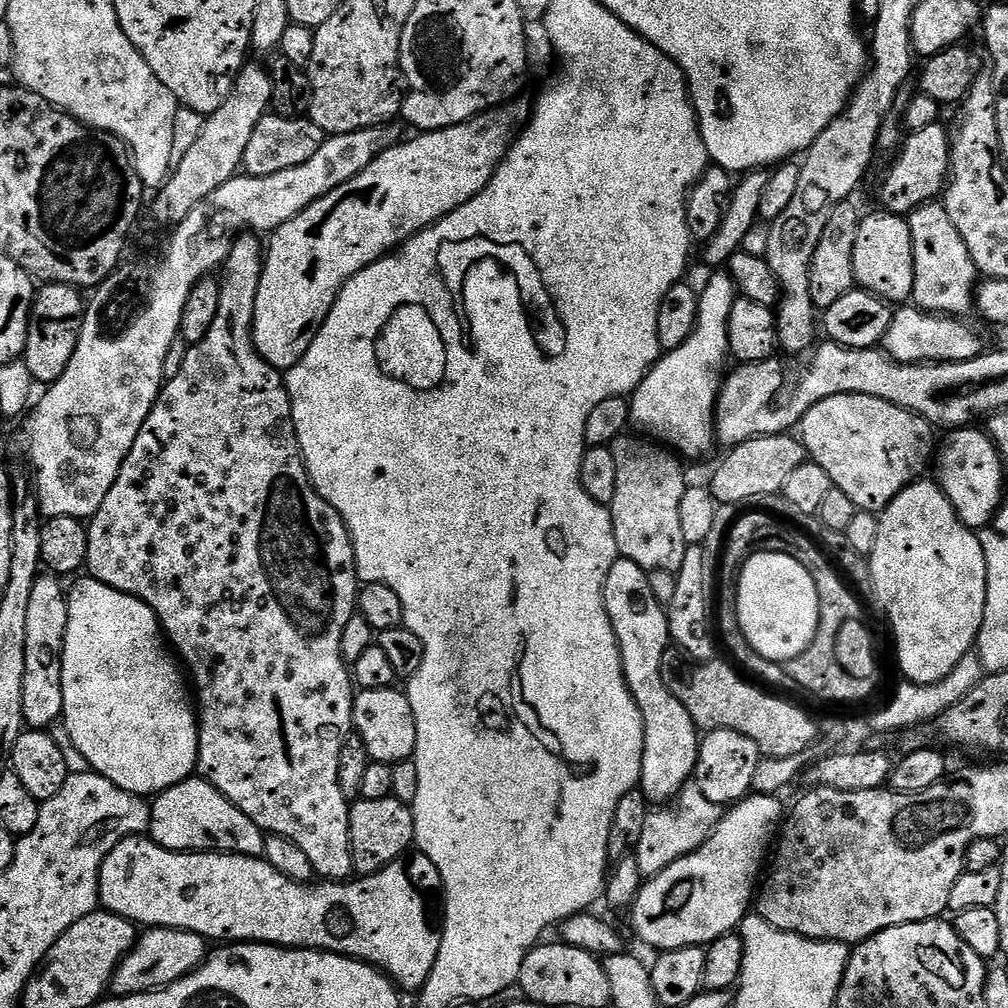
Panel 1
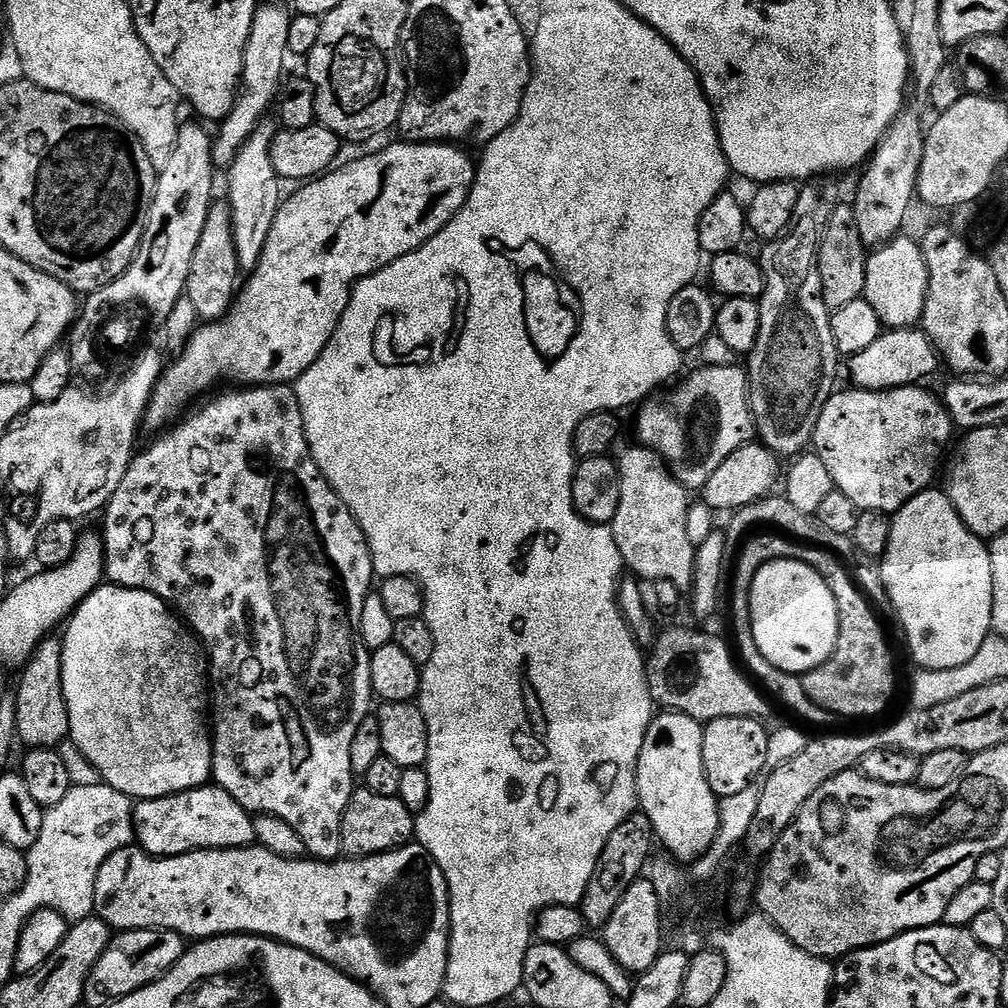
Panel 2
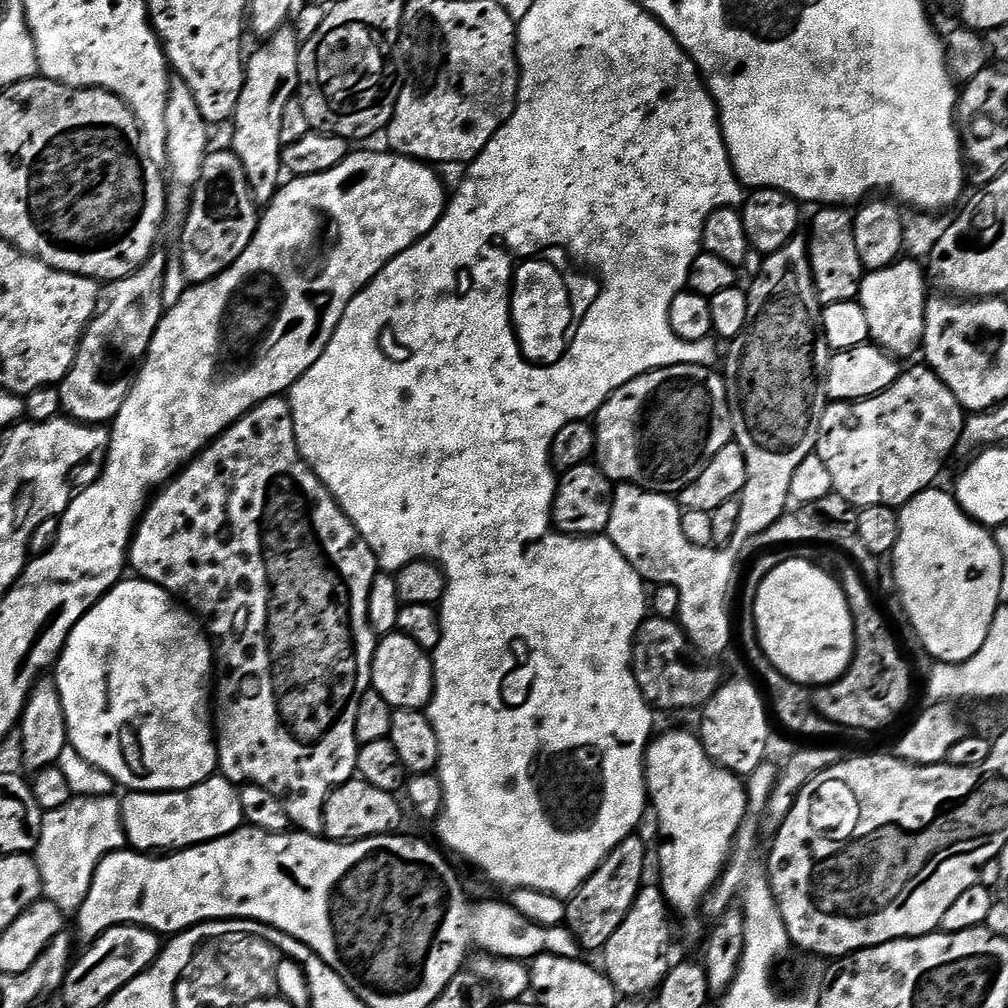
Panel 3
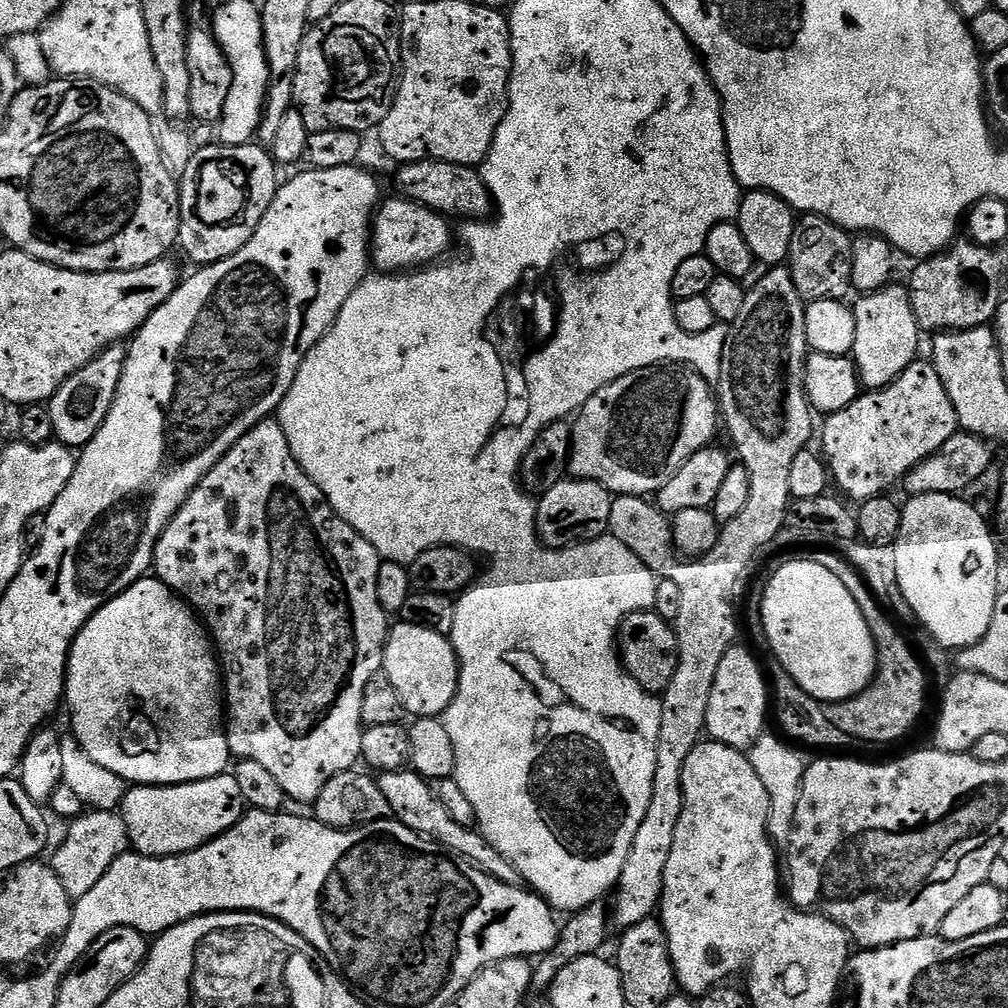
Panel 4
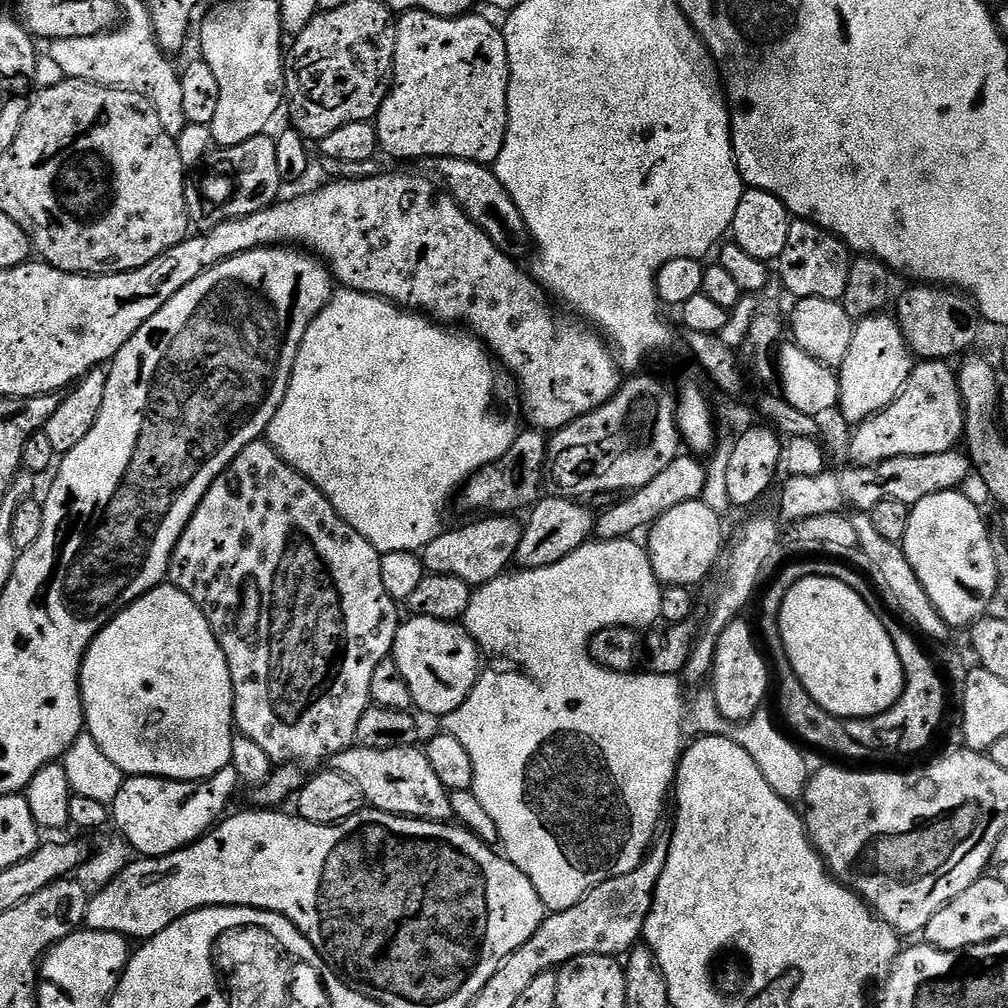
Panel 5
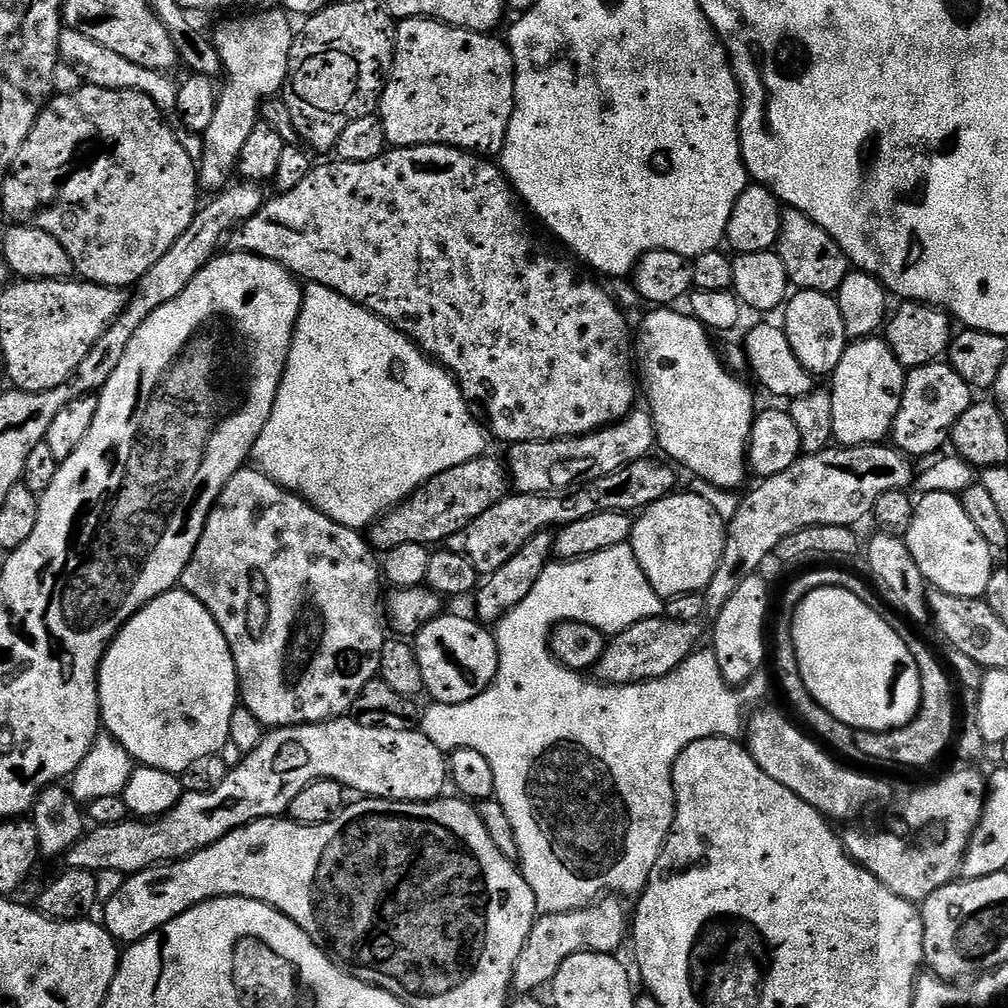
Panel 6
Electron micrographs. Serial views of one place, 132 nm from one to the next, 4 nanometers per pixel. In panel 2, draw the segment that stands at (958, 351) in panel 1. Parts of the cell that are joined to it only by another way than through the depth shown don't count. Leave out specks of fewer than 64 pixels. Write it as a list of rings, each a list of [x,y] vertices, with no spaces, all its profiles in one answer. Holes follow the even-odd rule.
[[[894,328],[881,331],[873,344],[866,346],[861,352],[856,352],[847,361],[848,372],[852,375],[852,380],[857,389],[867,390],[869,392],[886,392],[890,388],[906,388],[916,386],[921,383],[923,376],[928,376],[938,365],[936,348],[928,341],[923,331],[911,328]]]

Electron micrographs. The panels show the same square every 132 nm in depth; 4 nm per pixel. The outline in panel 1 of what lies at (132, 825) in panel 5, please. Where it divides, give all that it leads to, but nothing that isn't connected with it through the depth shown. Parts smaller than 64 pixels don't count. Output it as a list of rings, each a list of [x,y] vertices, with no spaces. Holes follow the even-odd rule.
[[[189,778],[165,792],[159,793],[151,801],[152,823],[150,839],[171,852],[222,852],[233,856],[263,857],[265,833],[238,806],[234,806],[213,786],[199,778]]]

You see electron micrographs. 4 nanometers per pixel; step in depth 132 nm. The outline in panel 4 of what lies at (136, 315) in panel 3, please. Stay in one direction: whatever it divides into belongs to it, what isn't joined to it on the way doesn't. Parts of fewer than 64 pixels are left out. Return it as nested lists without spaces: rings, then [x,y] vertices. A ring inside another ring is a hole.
[[[113,346],[104,349],[82,370],[78,370],[47,401],[50,418],[54,422],[54,434],[59,443],[73,450],[83,449],[98,434],[102,422],[106,422],[106,414],[110,414],[110,406],[114,406],[114,398],[118,395],[118,382],[122,382],[122,370],[126,366],[128,349],[124,346]]]

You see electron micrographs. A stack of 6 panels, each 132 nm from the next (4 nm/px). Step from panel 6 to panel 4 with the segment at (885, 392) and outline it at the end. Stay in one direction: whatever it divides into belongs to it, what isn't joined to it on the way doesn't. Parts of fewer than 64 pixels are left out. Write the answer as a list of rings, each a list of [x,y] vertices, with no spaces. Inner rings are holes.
[[[889,286],[881,292],[870,292],[854,304],[856,337],[850,353],[856,361],[863,387],[868,390],[886,388],[898,379],[921,355],[922,330],[912,309],[912,298],[907,287]]]

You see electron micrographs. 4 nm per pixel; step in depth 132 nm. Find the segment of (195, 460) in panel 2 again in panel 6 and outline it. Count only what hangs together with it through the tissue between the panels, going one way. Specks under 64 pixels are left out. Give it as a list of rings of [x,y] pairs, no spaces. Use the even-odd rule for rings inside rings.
[[[255,466],[239,468],[230,478],[228,485],[218,493],[212,513],[204,524],[204,533],[192,555],[192,561],[179,582],[179,587],[188,592],[210,614],[222,630],[235,660],[236,677],[240,680],[240,695],[243,707],[258,718],[265,729],[289,728],[299,724],[321,724],[327,720],[338,720],[352,712],[358,694],[368,683],[377,679],[380,671],[380,655],[386,639],[386,624],[382,619],[382,568],[377,553],[367,539],[364,540],[355,528],[347,528],[322,514],[313,504],[307,504],[295,492],[287,492],[282,485],[274,483],[270,477]]]

